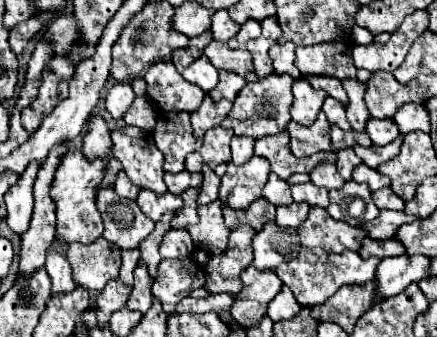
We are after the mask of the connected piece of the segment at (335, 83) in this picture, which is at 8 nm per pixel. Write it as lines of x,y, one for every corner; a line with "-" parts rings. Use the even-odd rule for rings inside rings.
306,76
306,80
308,80
314,88
324,90
328,96
336,98
338,102
342,102
342,104
346,106
348,96
346,96
346,92
344,92
344,88
342,88
342,82
340,82
338,78
330,78
330,76
318,76
318,78
314,78
314,76

